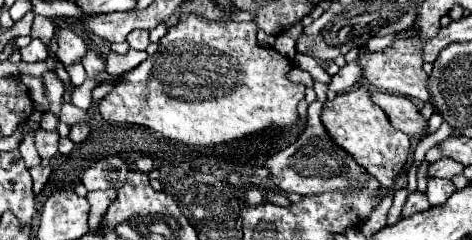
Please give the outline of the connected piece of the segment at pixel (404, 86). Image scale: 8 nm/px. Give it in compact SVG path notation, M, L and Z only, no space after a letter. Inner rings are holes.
M401 39L395 45L391 45L389 49L385 49L385 53L361 55L359 61L365 69L365 79L371 85L377 85L381 89L387 89L387 91L393 91L399 95L415 97L421 101L431 99L431 93L427 89L429 75L423 71L423 59L421 59L421 51L419 51L419 43L415 39Z

